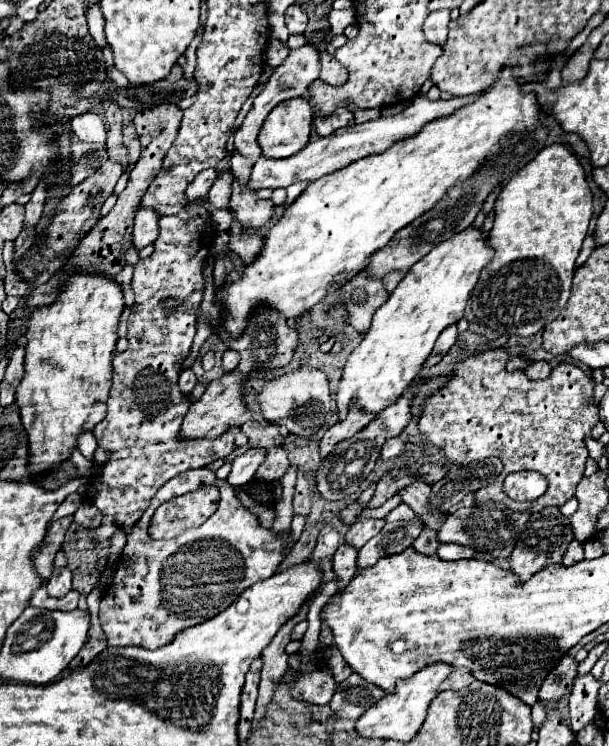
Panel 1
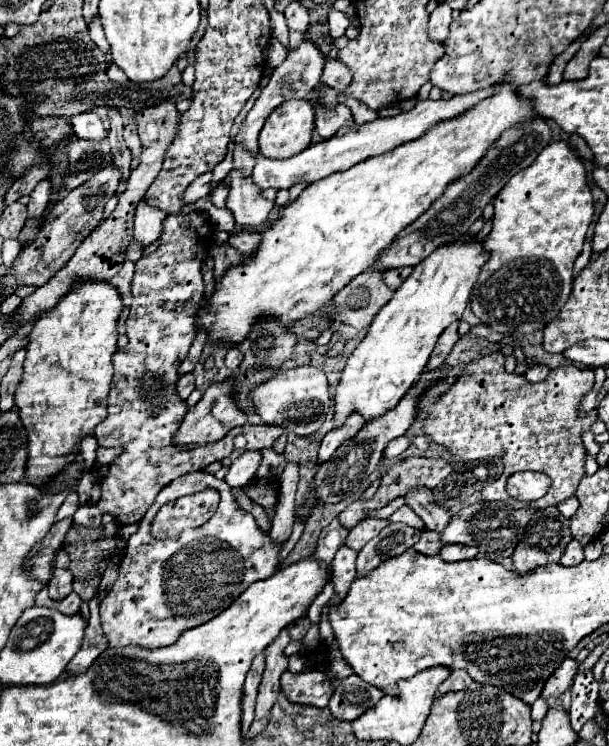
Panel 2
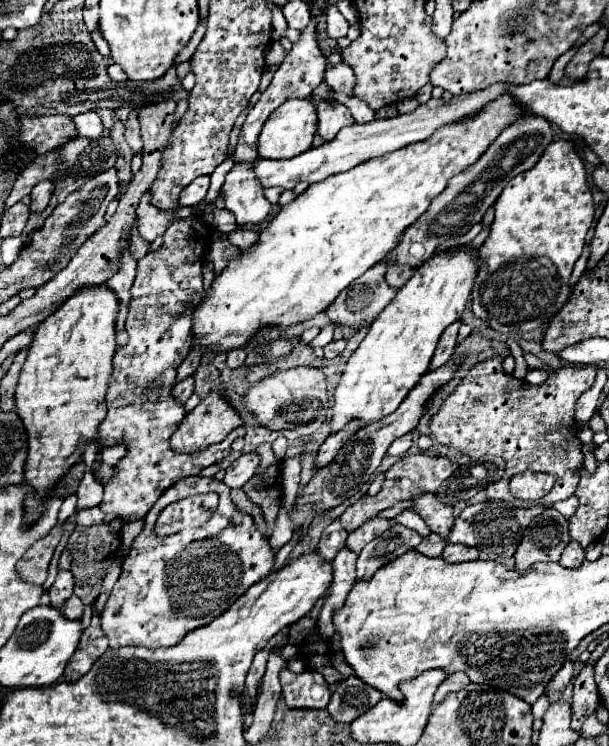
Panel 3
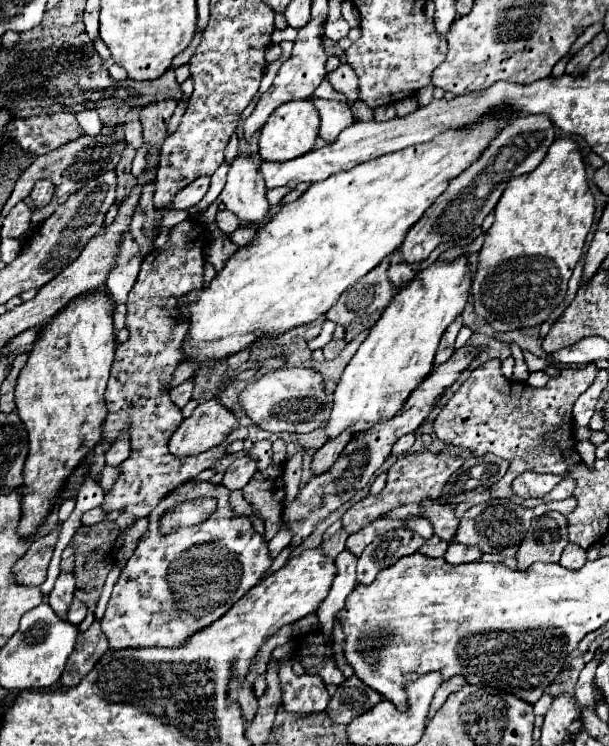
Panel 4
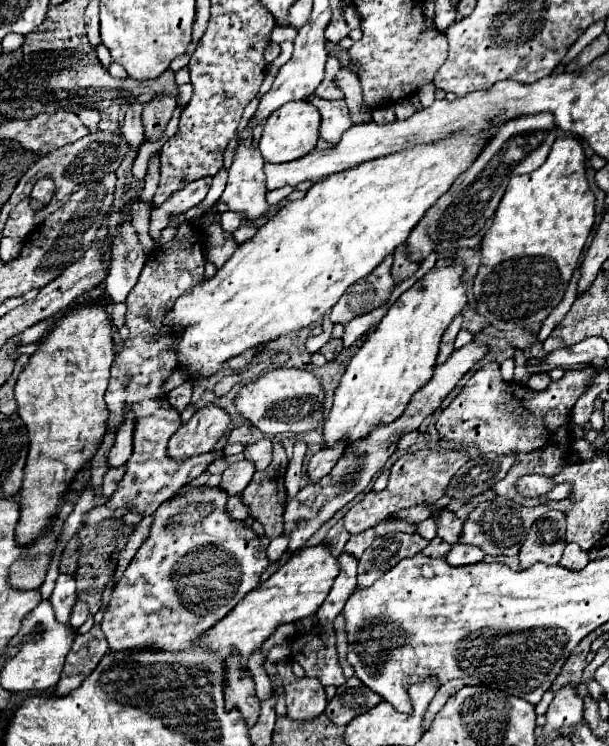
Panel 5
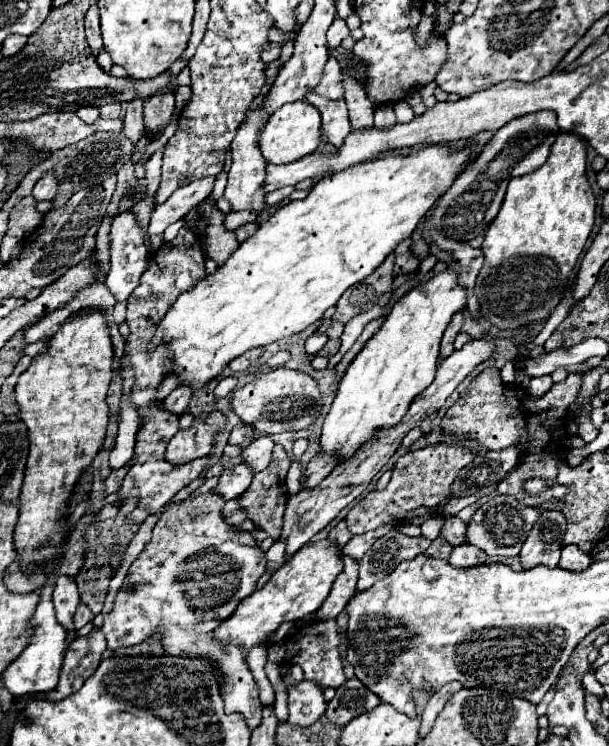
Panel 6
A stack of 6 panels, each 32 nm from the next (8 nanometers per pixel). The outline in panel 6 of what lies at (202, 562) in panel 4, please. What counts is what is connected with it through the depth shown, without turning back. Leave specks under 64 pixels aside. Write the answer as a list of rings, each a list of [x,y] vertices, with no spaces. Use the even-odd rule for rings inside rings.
[[[212,490],[206,494],[192,492],[186,500],[162,510],[152,540],[132,562],[112,612],[104,616],[102,632],[110,650],[142,644],[154,636],[172,656],[200,654],[216,660],[226,710],[244,714],[248,728],[256,728],[262,702],[244,654],[238,646],[218,648],[212,644],[210,632],[236,610],[242,598],[256,590],[268,562],[252,532],[236,530],[226,522],[222,516],[224,502]],[[160,606],[168,606],[168,610],[160,610]]]

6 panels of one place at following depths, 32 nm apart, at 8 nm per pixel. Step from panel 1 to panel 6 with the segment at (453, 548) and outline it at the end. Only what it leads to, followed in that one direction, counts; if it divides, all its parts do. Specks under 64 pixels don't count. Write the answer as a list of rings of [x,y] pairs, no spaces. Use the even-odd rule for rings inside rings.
[[[460,544],[460,548],[454,548],[448,562],[456,568],[468,568],[468,566],[478,566],[486,562],[484,552],[480,548],[472,548],[470,544]]]

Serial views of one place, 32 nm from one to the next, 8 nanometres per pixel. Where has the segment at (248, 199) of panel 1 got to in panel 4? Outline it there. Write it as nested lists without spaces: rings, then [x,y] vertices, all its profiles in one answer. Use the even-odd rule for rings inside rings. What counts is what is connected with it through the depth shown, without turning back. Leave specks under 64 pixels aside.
[[[260,156],[258,158],[236,158],[230,166],[230,172],[228,172],[228,180],[226,180],[226,186],[222,190],[218,199],[211,204],[206,211],[204,211],[201,216],[199,216],[199,223],[204,227],[208,227],[215,221],[215,215],[217,212],[217,207],[219,203],[224,203],[224,206],[234,212],[240,220],[240,224],[254,224],[254,222],[260,222],[268,210],[270,210],[270,204],[266,200],[266,186],[264,186],[264,180],[262,176],[258,174],[258,166],[260,166]]]

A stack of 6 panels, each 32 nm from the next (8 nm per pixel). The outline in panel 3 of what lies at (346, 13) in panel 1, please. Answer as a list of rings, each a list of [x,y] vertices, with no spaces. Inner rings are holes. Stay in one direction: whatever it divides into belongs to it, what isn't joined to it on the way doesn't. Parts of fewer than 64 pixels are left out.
[[[335,4],[330,5],[327,10],[326,30],[328,30],[328,36],[334,40],[342,38],[342,36],[346,36],[348,28],[350,28],[348,20],[339,12]]]

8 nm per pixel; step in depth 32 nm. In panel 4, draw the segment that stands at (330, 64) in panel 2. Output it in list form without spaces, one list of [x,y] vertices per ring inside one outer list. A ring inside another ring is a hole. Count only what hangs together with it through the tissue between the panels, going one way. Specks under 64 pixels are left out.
[[[340,64],[336,70],[328,72],[328,82],[334,86],[334,90],[346,94],[348,102],[358,100],[358,90],[356,90],[358,78],[348,64]]]

